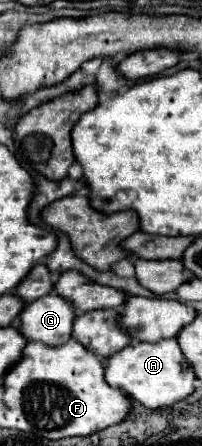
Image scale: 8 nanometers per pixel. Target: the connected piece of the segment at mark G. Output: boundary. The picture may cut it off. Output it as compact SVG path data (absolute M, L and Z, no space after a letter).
M49 293L19 313L19 333L27 341L41 341L51 347L71 339L75 309L59 295Z

